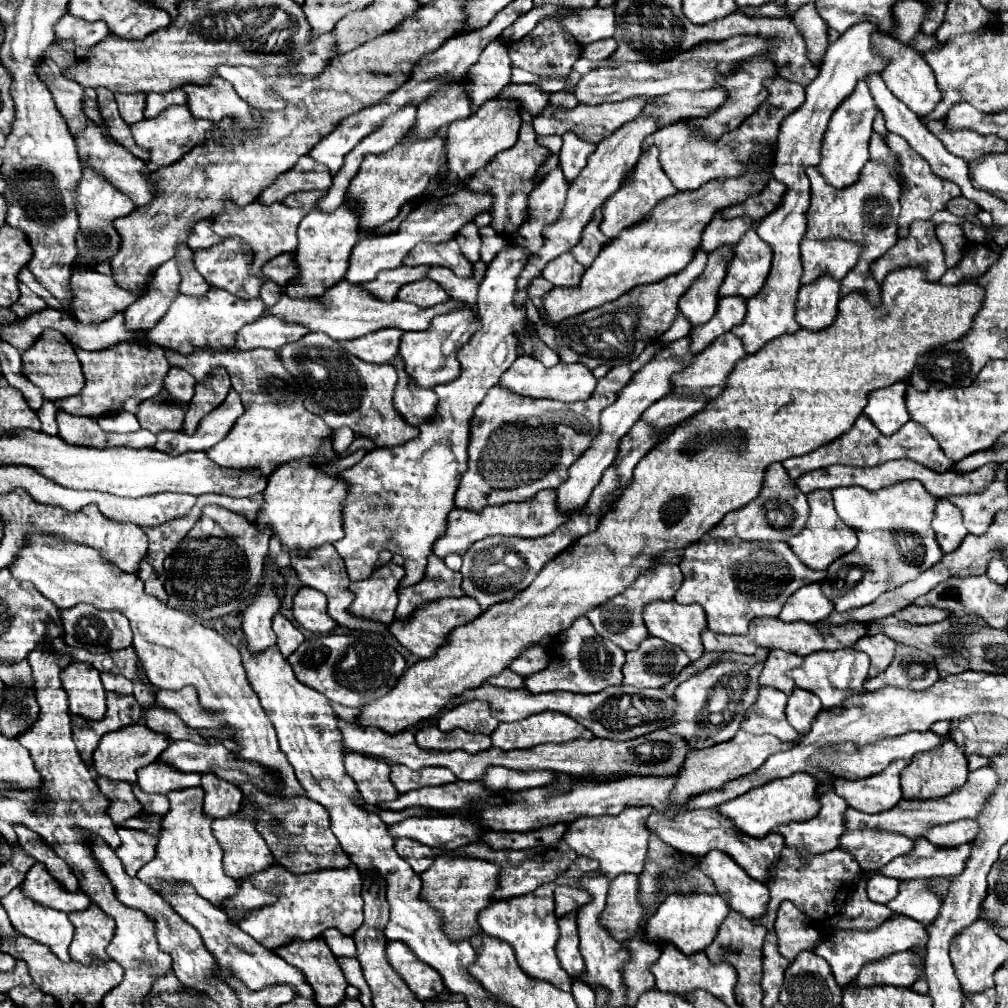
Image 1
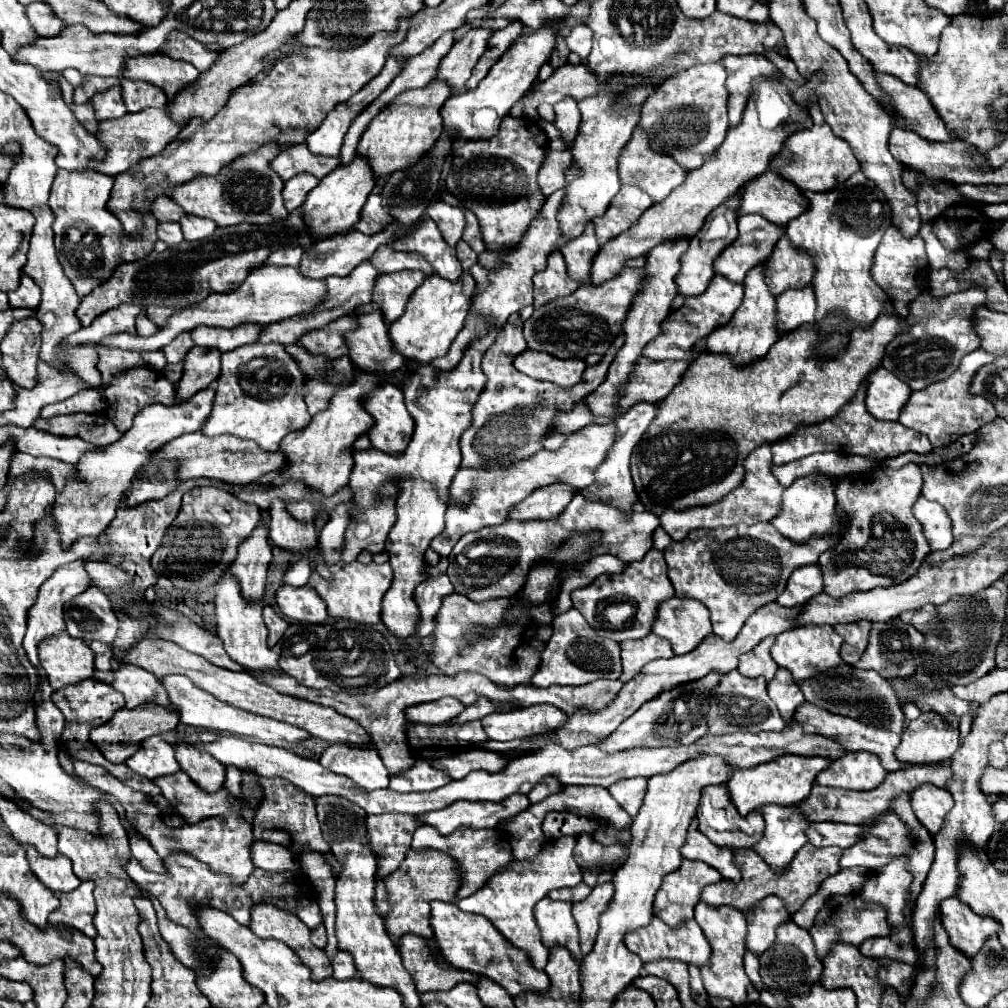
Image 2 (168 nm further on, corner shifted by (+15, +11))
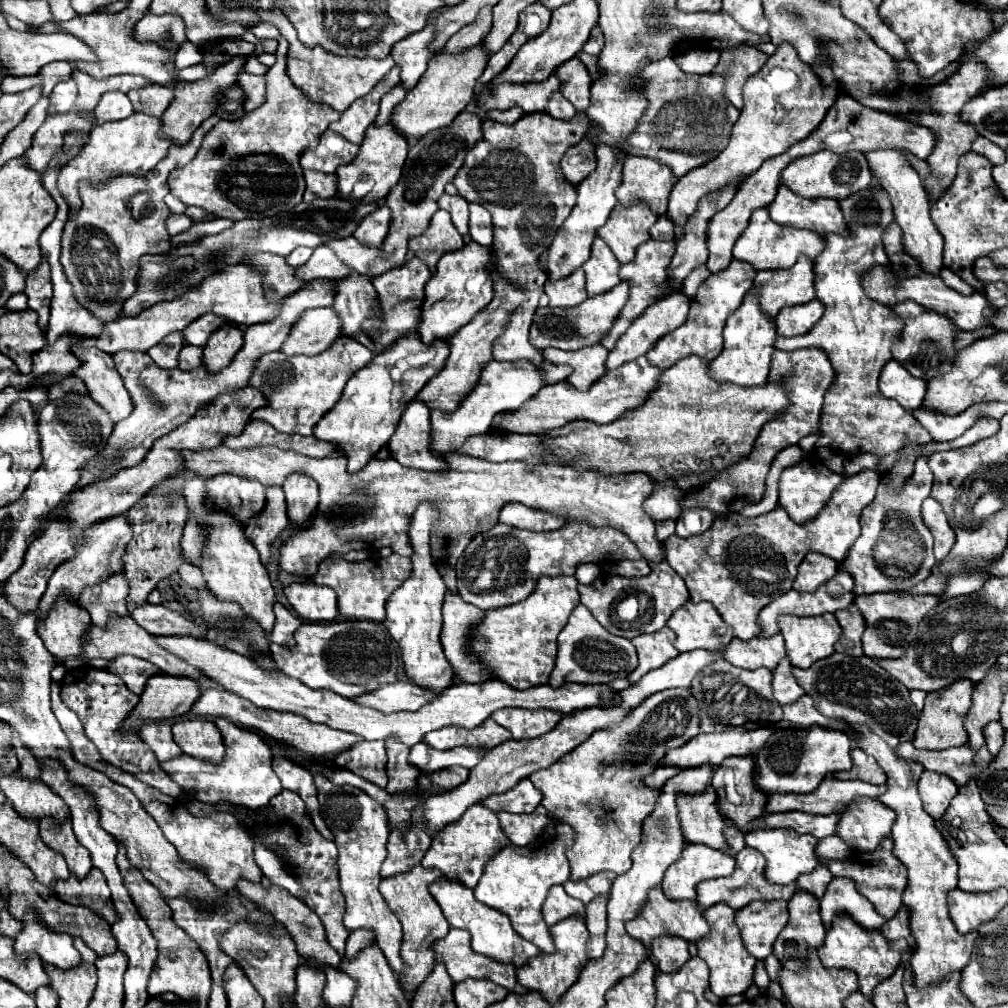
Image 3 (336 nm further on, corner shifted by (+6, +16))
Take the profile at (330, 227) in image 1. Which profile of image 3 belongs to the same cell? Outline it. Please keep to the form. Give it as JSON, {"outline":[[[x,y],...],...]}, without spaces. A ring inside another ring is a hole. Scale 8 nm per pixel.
{"outline":[[[390,122],[384,126],[372,124],[366,130],[366,138],[360,144],[356,160],[338,168],[336,172],[338,196],[352,202],[380,202],[390,192],[390,188],[400,180],[406,152],[408,152],[408,140]]]}

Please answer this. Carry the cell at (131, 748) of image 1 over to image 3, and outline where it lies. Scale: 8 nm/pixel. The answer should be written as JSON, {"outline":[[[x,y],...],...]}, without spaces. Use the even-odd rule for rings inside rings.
{"outline":[[[162,672],[160,676],[150,676],[138,706],[124,724],[124,732],[138,732],[146,720],[160,722],[186,714],[198,698],[198,692],[202,692],[202,688],[196,680],[166,676]]]}

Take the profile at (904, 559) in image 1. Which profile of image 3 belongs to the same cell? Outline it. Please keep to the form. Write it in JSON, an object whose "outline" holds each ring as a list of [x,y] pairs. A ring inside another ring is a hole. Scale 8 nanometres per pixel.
{"outline":[[[926,458],[916,460],[914,476],[906,480],[904,492],[898,496],[890,494],[888,478],[882,476],[874,502],[862,510],[862,534],[854,542],[848,558],[842,562],[842,570],[854,576],[856,596],[876,592],[906,592],[906,588],[914,588],[914,584],[930,576],[930,568],[934,568],[936,558],[932,552],[932,534],[920,516],[920,506],[930,496],[930,488],[932,472]]]}

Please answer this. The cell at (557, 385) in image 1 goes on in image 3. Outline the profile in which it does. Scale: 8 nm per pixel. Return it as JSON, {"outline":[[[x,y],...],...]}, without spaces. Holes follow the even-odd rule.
{"outline":[[[602,344],[594,346],[584,346],[576,352],[564,352],[558,348],[546,348],[544,358],[550,360],[552,364],[568,364],[574,368],[574,372],[568,376],[568,382],[576,388],[590,388],[594,380],[600,380],[608,370],[606,370],[606,358],[608,352],[602,348]]]}

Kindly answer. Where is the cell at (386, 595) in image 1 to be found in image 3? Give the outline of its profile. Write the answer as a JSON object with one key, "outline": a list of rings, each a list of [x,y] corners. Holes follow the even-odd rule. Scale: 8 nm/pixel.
{"outline":[[[334,554],[334,558],[322,560],[318,566],[316,576],[312,578],[318,586],[328,586],[338,596],[338,612],[344,618],[352,620],[374,620],[384,622],[386,616],[386,600],[390,594],[404,584],[404,580],[412,572],[410,558],[402,558],[398,554],[390,554],[386,558],[368,558],[362,562],[346,562],[340,558],[340,554]]]}

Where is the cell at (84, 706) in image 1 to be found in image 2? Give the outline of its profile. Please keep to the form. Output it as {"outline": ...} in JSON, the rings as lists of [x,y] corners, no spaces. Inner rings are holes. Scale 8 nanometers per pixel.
{"outline":[[[65,631],[41,641],[39,661],[49,685],[57,691],[77,685],[93,675],[93,651],[81,639],[71,639]]]}

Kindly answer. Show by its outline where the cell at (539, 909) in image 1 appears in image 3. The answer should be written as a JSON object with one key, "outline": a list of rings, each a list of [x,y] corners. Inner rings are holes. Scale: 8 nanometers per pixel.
{"outline":[[[540,838],[524,848],[508,844],[496,856],[492,856],[492,860],[488,860],[482,878],[474,888],[476,900],[504,912],[510,918],[512,928],[524,940],[532,942],[540,952],[554,952],[550,930],[542,920],[542,904],[548,888],[554,884],[564,884],[570,878],[570,864],[564,854],[566,844],[558,842],[560,838]]]}

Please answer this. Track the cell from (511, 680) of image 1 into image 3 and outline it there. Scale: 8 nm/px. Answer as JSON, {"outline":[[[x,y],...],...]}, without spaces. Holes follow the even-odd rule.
{"outline":[[[542,576],[526,600],[510,608],[486,612],[486,618],[472,630],[472,650],[498,680],[518,690],[548,684],[556,662],[556,638],[566,626],[572,608],[580,602],[576,586],[578,582],[574,576]]]}

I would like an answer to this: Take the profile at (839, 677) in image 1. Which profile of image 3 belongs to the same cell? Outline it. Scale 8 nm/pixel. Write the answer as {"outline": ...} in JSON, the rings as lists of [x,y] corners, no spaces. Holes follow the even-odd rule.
{"outline":[[[834,614],[820,616],[780,616],[780,632],[786,642],[786,654],[792,666],[810,668],[814,662],[834,654],[834,644],[842,628]]]}

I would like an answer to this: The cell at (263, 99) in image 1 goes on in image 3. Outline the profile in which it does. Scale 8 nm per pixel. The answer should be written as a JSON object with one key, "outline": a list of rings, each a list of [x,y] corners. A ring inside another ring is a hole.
{"outline":[[[146,14],[142,20],[136,22],[134,26],[134,38],[140,42],[156,42],[156,44],[164,44],[166,40],[166,32],[170,32],[170,38],[176,44],[186,42],[186,34],[184,34],[184,22],[180,16],[172,16],[172,14],[164,14],[164,16],[156,16],[156,14]]]}

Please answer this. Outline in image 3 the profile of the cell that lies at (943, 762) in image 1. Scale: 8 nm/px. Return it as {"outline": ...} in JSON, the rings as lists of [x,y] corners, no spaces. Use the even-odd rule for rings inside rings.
{"outline":[[[960,678],[950,688],[944,688],[942,692],[928,692],[926,694],[926,706],[920,714],[918,730],[912,740],[916,748],[926,748],[926,750],[944,750],[952,746],[964,746],[968,742],[968,734],[964,730],[964,716],[972,704],[972,688],[974,684],[968,678]]]}

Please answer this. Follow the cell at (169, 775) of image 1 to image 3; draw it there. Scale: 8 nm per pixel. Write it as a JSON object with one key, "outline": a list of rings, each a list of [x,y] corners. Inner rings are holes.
{"outline":[[[168,722],[144,724],[140,728],[140,738],[154,750],[154,754],[156,754],[156,758],[160,762],[170,760],[170,758],[182,754],[182,750],[178,748],[178,744],[174,744],[172,730],[170,730],[170,724]]]}

